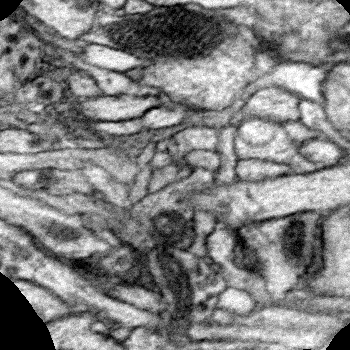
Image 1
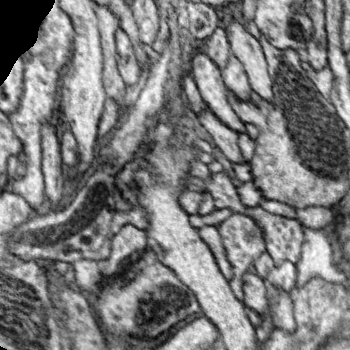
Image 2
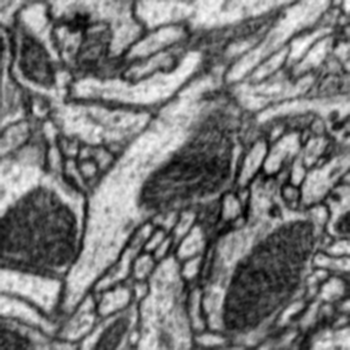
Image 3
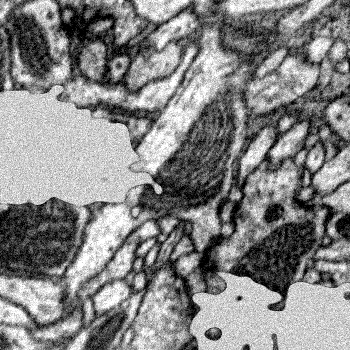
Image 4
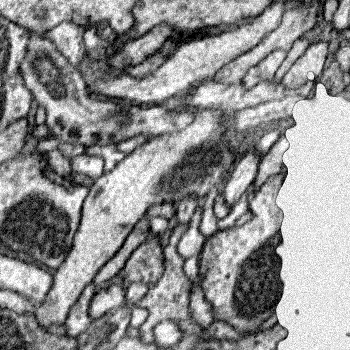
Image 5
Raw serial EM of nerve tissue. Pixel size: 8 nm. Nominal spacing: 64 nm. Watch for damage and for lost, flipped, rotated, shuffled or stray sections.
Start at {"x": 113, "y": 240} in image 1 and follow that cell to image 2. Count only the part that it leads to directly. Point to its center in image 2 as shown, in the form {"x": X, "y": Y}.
{"x": 109, "y": 119}

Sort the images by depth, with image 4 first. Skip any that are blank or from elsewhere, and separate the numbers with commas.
4, 3, 5, 2, 1

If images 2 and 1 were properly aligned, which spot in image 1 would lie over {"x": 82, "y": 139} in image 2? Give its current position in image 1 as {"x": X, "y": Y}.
{"x": 109, "y": 250}

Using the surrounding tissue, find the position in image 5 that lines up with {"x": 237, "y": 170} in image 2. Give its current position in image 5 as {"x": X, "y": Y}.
{"x": 209, "y": 220}

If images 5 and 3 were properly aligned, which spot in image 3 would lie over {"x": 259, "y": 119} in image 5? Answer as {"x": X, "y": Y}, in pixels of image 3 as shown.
{"x": 261, "y": 120}

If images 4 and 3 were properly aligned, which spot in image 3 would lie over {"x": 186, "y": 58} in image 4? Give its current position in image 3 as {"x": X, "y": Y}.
{"x": 185, "y": 62}

